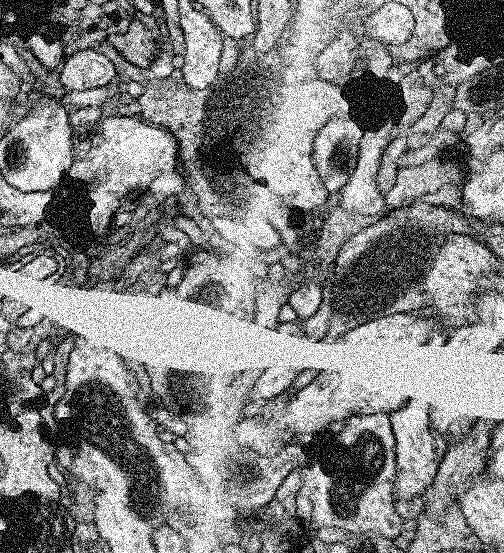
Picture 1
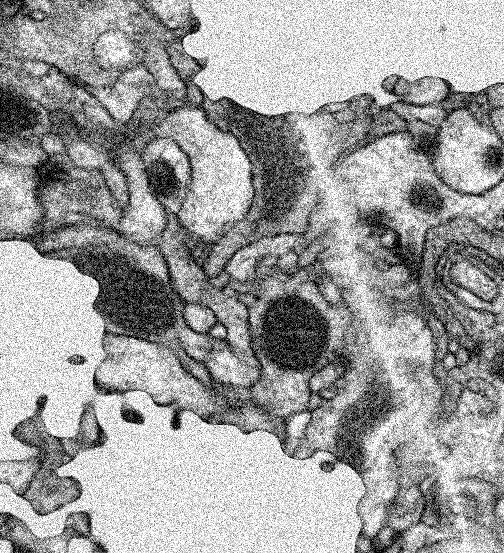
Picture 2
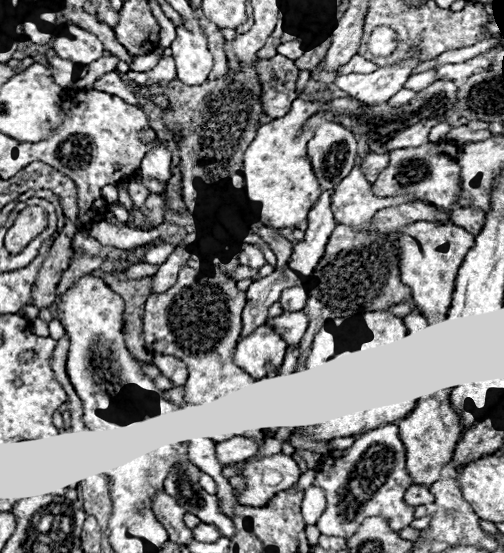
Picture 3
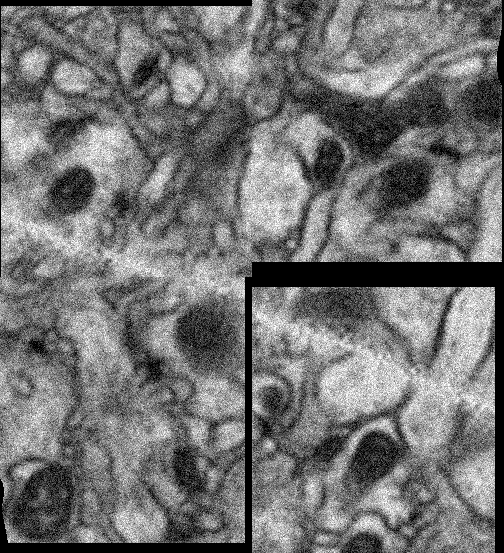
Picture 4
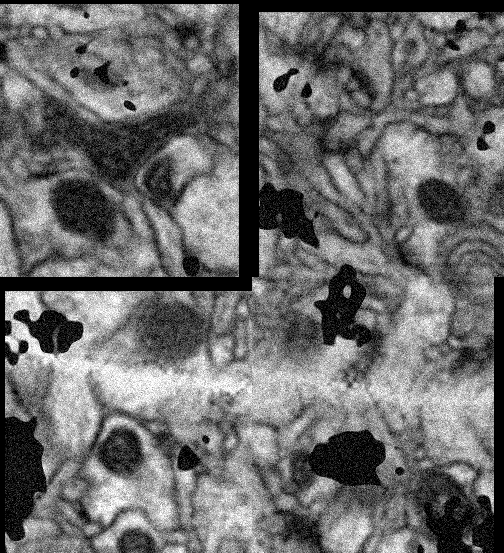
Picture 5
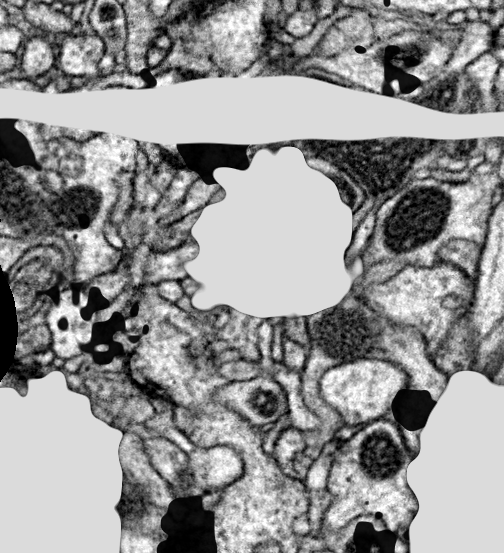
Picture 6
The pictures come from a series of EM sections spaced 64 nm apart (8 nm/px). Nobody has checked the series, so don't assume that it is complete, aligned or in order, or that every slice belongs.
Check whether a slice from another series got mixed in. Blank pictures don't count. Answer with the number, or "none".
none

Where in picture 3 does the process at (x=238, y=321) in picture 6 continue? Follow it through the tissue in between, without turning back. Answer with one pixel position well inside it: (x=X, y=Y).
(x=252, y=256)

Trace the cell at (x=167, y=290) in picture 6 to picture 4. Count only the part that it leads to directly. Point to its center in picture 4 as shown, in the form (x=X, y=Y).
(x=136, y=429)

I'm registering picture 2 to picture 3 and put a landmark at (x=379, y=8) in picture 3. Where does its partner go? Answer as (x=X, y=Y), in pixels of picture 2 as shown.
(x=117, y=15)

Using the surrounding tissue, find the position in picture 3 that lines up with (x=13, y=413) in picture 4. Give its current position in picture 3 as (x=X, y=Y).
(x=6, y=398)

